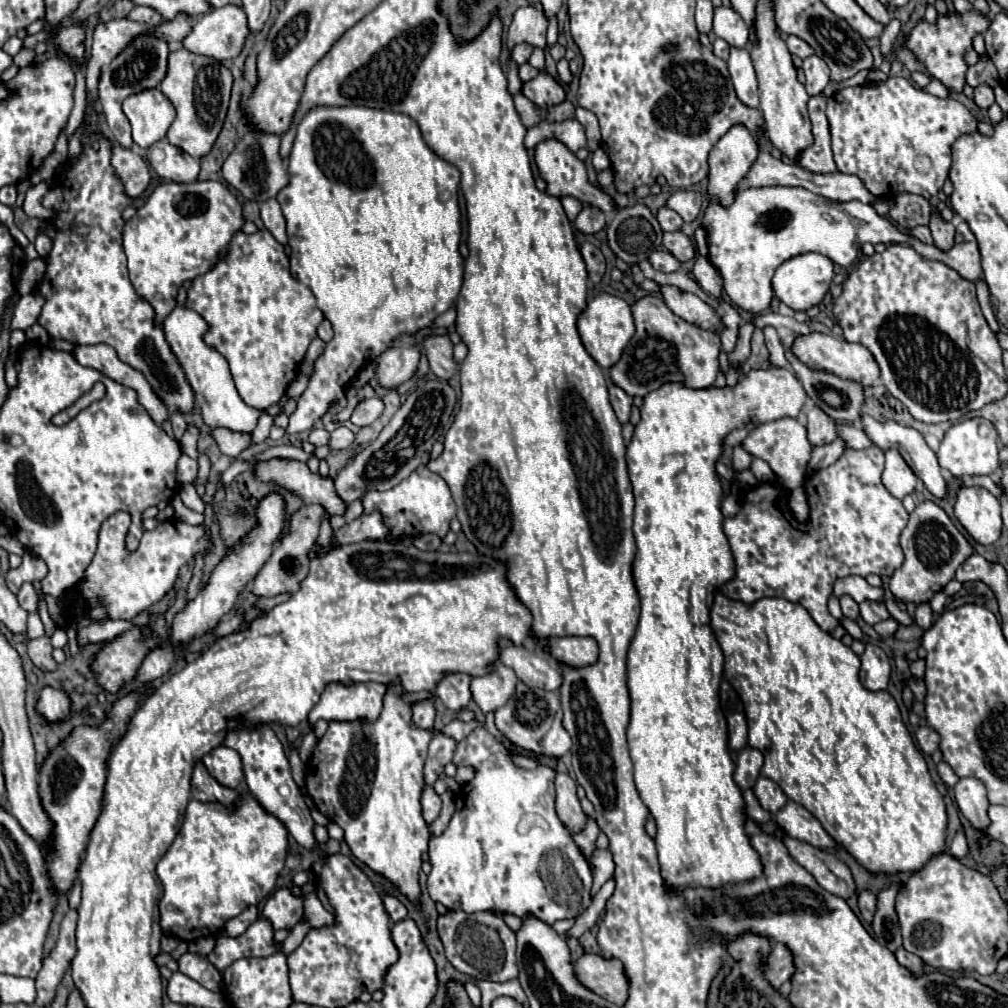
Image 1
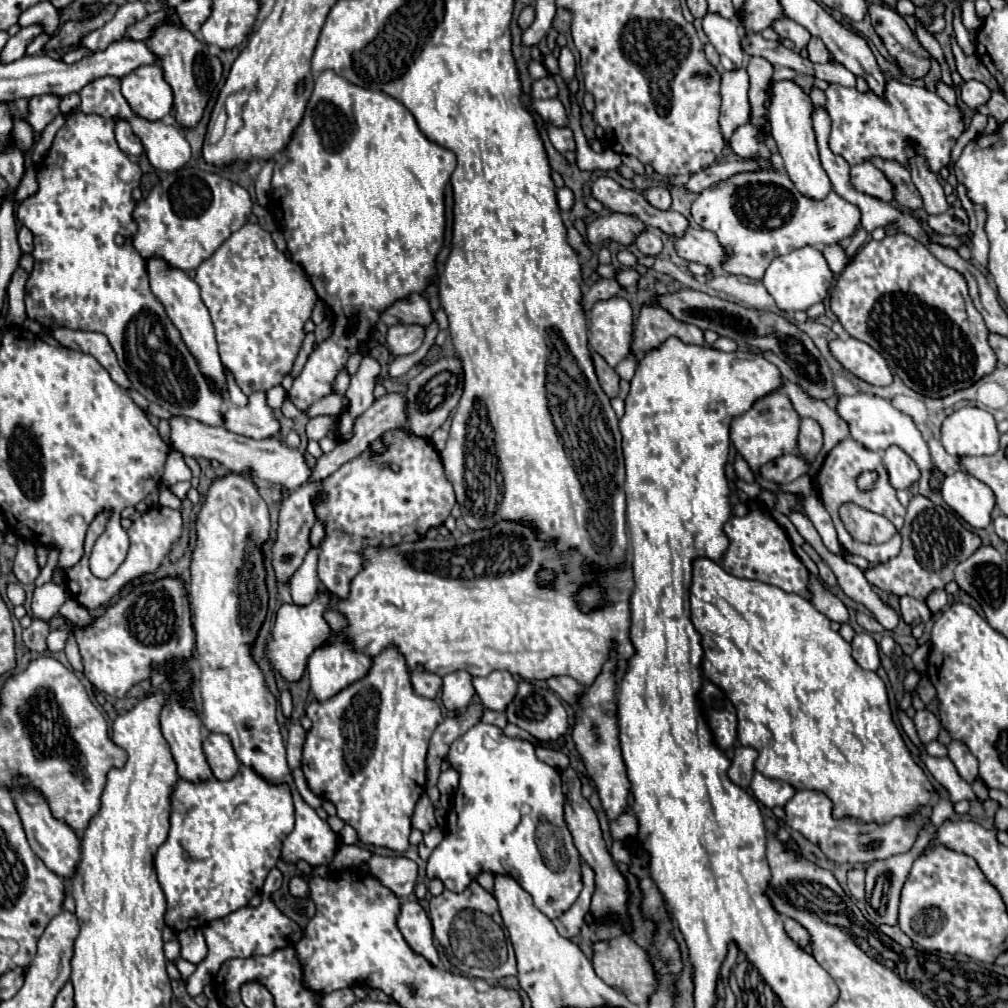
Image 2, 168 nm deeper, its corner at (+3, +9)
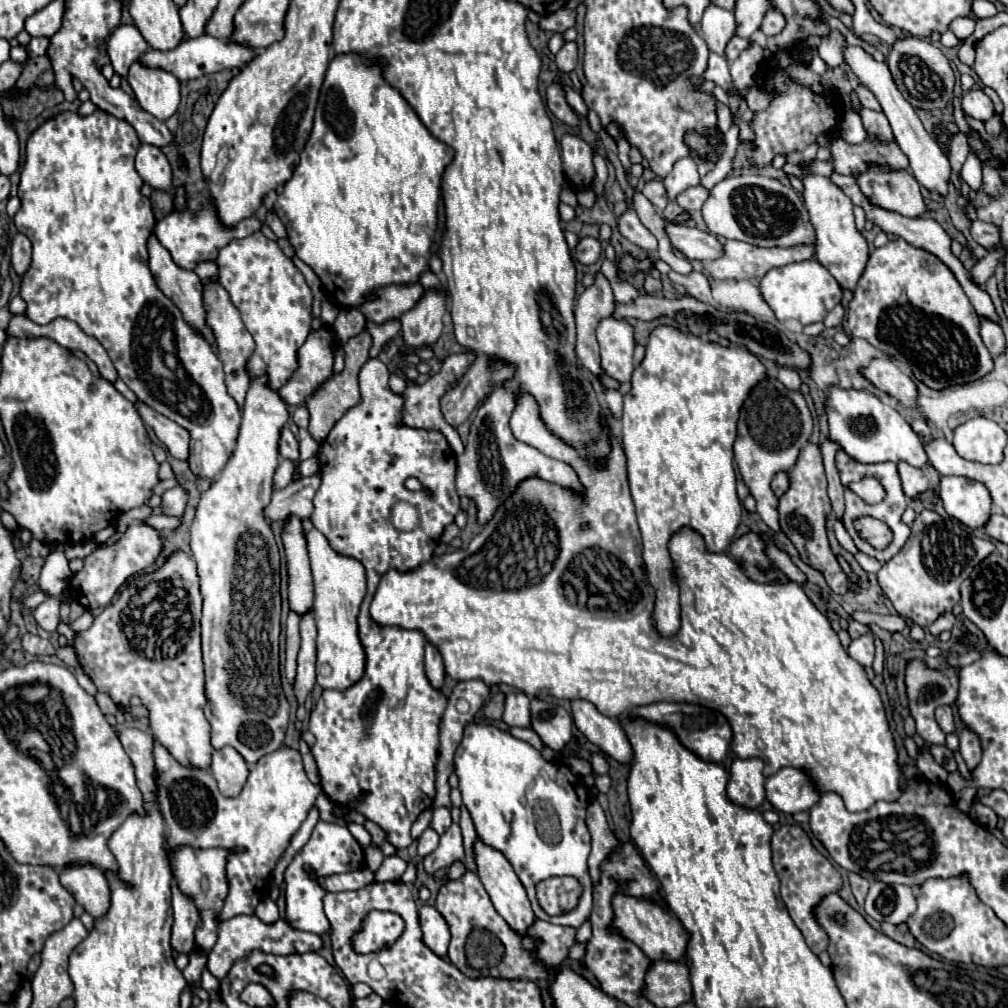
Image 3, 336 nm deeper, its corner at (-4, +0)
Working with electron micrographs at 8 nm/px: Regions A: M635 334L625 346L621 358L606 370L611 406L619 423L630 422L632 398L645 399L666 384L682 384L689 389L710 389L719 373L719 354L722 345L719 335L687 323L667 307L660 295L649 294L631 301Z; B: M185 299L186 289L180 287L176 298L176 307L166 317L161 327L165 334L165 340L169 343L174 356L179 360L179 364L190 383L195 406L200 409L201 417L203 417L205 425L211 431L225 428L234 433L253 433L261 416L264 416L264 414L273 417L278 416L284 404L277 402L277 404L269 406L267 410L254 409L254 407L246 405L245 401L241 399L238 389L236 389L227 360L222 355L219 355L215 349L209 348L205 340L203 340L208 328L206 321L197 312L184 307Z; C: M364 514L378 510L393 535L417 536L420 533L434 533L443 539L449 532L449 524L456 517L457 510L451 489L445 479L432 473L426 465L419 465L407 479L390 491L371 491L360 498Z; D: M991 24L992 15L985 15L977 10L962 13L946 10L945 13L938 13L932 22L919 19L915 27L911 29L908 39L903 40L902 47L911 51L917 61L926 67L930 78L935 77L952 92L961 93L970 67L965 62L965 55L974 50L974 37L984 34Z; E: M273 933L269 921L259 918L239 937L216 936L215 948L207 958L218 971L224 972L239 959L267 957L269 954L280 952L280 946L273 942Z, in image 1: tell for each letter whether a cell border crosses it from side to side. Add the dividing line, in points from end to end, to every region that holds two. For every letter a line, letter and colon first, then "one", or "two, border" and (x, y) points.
A: two, border (609, 383), (614, 384), (632, 397)
B: one
C: one
D: one
E: one

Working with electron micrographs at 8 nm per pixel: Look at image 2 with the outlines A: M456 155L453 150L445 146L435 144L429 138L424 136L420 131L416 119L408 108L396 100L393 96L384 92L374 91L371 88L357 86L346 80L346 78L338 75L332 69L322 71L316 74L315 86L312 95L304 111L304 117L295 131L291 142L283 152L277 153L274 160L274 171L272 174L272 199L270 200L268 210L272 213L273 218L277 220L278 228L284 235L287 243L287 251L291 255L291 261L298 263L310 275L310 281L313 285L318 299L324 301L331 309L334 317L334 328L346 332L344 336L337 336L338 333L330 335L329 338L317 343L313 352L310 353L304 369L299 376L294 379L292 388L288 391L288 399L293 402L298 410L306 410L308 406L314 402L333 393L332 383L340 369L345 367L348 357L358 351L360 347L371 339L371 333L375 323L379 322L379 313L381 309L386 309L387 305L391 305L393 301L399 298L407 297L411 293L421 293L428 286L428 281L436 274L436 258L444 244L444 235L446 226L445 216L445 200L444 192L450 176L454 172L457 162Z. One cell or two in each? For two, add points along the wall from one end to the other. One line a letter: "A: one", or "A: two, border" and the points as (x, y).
A: one

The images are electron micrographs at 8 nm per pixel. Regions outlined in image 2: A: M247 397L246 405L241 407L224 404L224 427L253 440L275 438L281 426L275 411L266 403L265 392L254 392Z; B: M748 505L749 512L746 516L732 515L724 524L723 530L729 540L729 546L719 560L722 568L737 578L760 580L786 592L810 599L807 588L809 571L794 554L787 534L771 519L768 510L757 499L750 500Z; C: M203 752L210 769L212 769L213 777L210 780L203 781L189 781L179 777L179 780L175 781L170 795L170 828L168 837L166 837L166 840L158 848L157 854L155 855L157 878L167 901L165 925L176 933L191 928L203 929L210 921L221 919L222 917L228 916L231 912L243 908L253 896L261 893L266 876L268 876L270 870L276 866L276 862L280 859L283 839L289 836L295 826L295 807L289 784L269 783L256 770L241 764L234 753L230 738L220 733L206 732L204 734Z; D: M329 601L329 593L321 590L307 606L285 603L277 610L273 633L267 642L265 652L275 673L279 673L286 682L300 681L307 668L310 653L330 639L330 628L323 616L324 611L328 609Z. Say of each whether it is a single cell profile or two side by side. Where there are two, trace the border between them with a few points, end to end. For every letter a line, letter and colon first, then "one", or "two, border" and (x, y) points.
A: one
B: one
C: two, border (241, 764), (230, 779), (220, 780), (213, 777)
D: one

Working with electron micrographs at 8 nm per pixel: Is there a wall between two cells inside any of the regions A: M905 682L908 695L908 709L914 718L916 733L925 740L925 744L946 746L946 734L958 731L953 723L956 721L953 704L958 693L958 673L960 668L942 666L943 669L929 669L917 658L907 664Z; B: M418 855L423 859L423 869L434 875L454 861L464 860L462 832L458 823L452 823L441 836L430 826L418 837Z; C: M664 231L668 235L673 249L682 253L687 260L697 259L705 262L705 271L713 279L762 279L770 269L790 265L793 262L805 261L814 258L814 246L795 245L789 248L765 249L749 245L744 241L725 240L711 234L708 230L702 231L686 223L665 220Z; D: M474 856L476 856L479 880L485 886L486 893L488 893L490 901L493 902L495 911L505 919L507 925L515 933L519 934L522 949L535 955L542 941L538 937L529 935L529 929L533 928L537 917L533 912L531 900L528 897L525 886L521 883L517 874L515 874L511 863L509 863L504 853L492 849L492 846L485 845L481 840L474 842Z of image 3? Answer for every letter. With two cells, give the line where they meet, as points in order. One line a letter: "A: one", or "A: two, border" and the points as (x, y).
A: two, border (952, 705), (942, 703), (933, 711), (938, 726), (945, 734)
B: two, border (440, 836), (438, 844), (434, 849), (423, 857)
C: two, border (723, 244), (722, 253), (705, 263)
D: one

